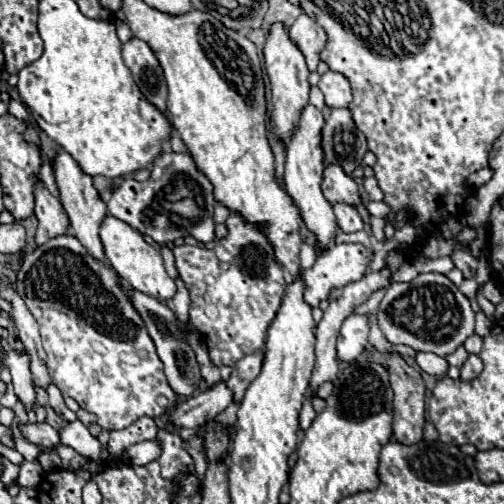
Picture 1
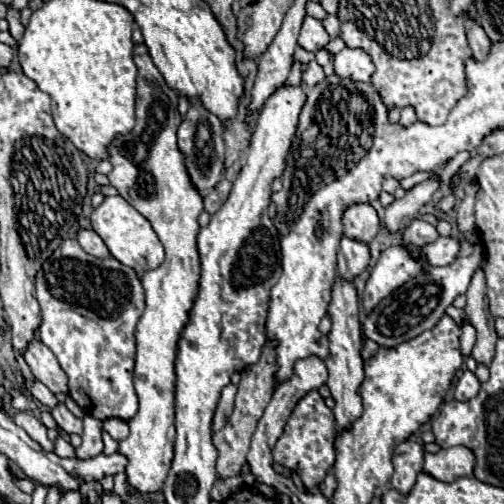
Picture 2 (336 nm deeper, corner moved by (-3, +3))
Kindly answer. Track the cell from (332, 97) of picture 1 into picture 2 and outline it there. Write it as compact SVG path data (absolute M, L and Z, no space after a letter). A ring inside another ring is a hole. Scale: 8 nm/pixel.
M347 47L333 57L333 67L335 67L337 77L351 79L351 81L369 81L369 77L375 71L375 67L365 51L347 49Z

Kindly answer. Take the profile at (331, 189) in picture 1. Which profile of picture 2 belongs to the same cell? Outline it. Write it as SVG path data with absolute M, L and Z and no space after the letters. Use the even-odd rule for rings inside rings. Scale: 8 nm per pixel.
M355 203L349 205L343 213L343 233L357 241L369 243L379 231L379 217L377 211L369 203Z

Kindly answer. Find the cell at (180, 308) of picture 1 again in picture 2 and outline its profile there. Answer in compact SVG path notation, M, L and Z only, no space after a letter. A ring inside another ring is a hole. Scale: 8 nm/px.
M145 53L145 55L135 55L133 57L135 59L135 65L137 65L137 105L135 105L135 115L137 115L137 123L135 123L135 129L129 133L129 135L121 135L121 137L115 137L115 141L111 143L111 147L109 147L109 161L111 161L111 165L113 165L113 171L107 175L109 177L109 181L111 181L111 185L119 191L119 195L129 203L129 205L133 205L149 223L151 223L151 227L153 227L153 231L157 233L157 237L159 237L159 241L163 243L163 247L165 247L165 261L157 267L157 269L153 269L153 271L145 271L143 273L143 277L141 277L141 285L143 285L143 289L145 289L145 303L147 303L147 309L145 309L145 313L143 313L143 317L139 319L139 323L137 323L137 331L135 331L135 337L137 337L137 361L135 361L135 391L137 391L137 397L139 397L139 411L137 411L137 415L129 421L129 429L131 429L131 433L129 433L129 437L127 439L123 439L123 441L119 441L119 453L123 453L127 459L129 459L129 463L127 463L127 479L129 479L129 485L133 485L137 491L141 491L141 493L151 493L151 491L159 491L161 489L161 485L163 485L163 481L165 481L165 477L167 477L167 471L169 471L169 467L171 467L171 459L173 459L173 441L175 441L175 357L177 357L177 343L179 343L179 337L181 337L181 333L183 333L183 329L185 329L185 325L187 325L187 317L189 317L189 311L191 311L191 305L195 303L195 297L197 297L197 291L199 291L199 271L201 271L201 267L199 267L199 253L197 253L197 231L199 231L199 223L197 223L197 219L199 219L199 213L203 211L203 197L193 189L193 185L191 185L191 181L189 181L189 175L187 175L187 169L185 169L185 165L183 165L183 153L177 149L177 129L179 129L179 125L181 125L181 115L179 115L179 111L177 111L177 99L179 99L179 95L175 93L175 91L171 91L169 87L167 87L167 83L165 83L165 79L163 79L163 75L159 73L159 69L155 67L155 63L153 63L153 59Z

